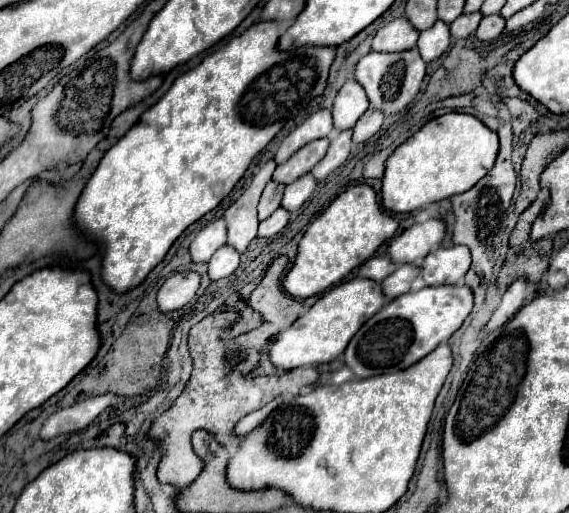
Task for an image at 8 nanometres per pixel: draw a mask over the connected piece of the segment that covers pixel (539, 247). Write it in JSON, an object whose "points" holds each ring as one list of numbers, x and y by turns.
{"points":[[534,201,520,217,510,235,510,249,506,255,506,263,500,271,498,283,500,287,508,287,518,277,526,275,530,283,538,283,542,273,548,269,548,259,552,255,552,239,530,239,530,227,534,219,542,211,542,201]]}

